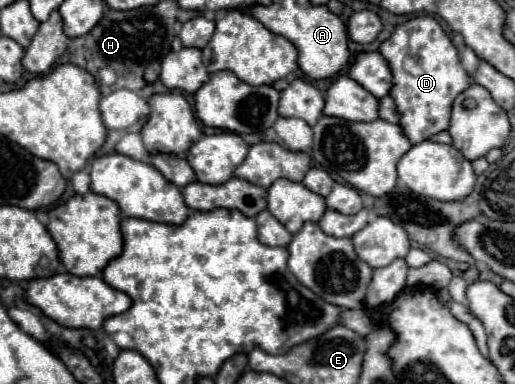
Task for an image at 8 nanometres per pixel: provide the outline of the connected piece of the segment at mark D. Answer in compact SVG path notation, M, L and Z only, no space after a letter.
M416 16L396 26L390 40L380 46L382 56L388 60L394 74L394 86L390 96L400 112L400 126L408 134L412 144L428 140L432 134L446 130L450 120L450 106L454 98L470 86L468 74L460 64L458 52L432 16Z

